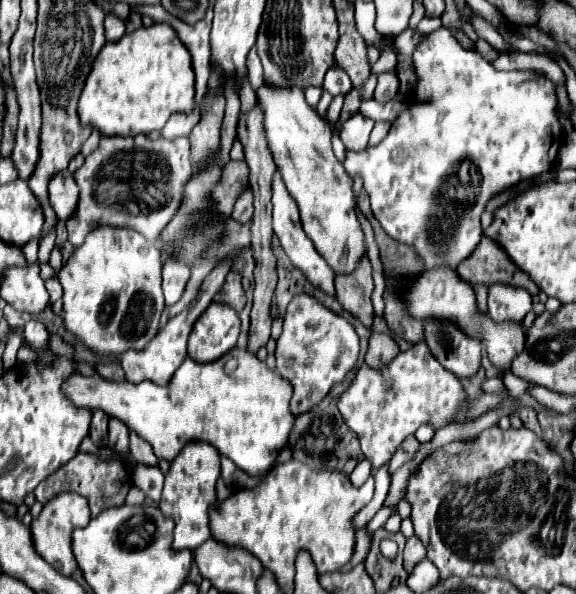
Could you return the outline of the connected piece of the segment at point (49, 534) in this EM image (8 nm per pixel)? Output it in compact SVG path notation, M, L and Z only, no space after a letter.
M65 492L65 494L55 496L49 504L43 506L43 512L31 524L31 534L33 534L35 550L57 572L63 572L65 576L71 576L77 570L77 560L73 556L73 540L71 540L71 534L73 534L75 528L81 528L81 526L89 524L89 520L91 520L89 502L83 496L77 496L75 492Z

